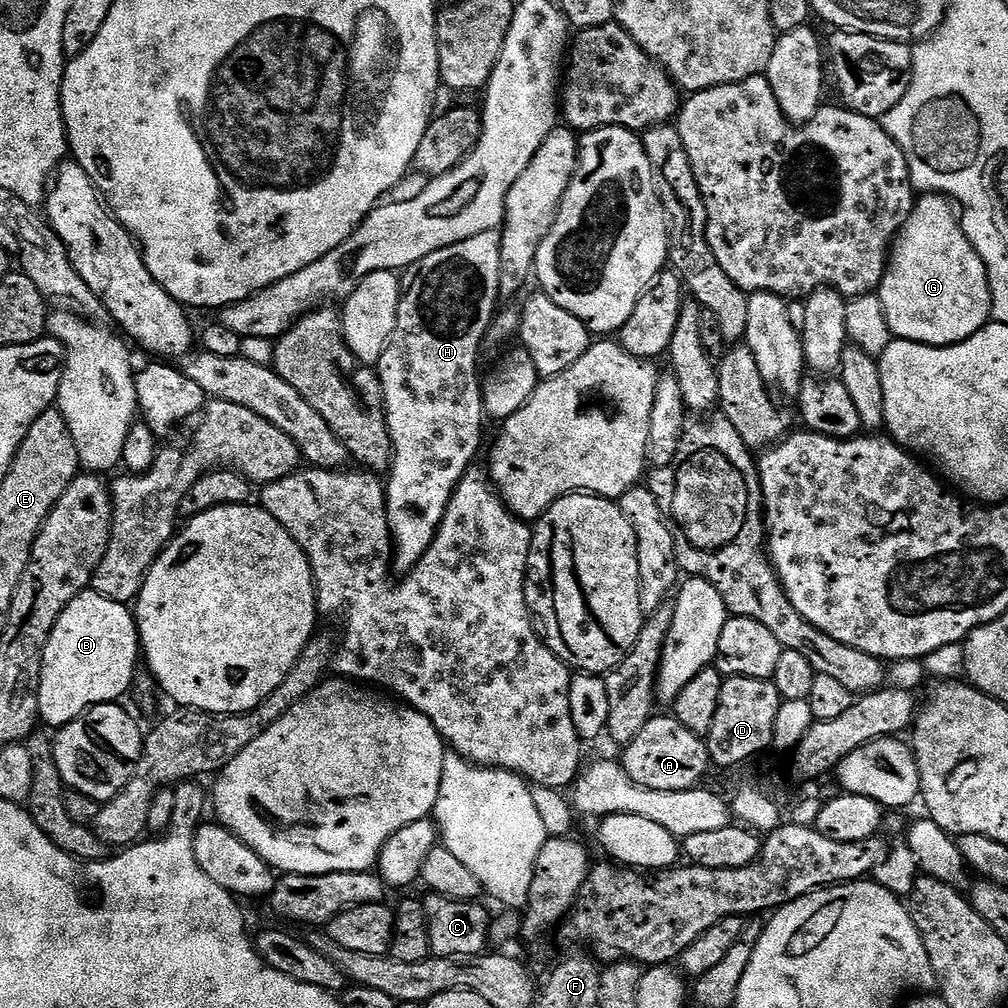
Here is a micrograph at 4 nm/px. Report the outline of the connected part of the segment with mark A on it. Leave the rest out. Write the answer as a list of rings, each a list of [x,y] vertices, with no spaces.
[[[653,715],[652,720],[642,726],[638,738],[623,745],[622,763],[626,774],[630,774],[638,786],[646,786],[650,790],[673,792],[697,787],[710,769],[707,743],[698,734],[690,734],[690,730],[686,730],[675,716],[660,715]]]

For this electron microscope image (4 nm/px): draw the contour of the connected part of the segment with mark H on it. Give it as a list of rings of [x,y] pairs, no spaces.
[[[499,231],[474,234],[474,238],[466,238],[466,242],[454,242],[454,246],[434,250],[434,254],[426,254],[422,262],[403,273],[396,329],[378,365],[384,417],[392,439],[392,467],[386,476],[386,495],[388,529],[392,535],[397,573],[411,572],[422,554],[430,550],[458,482],[477,463],[486,413],[482,380],[479,375],[476,377],[476,363],[480,360],[484,336],[502,300],[501,274]]]

